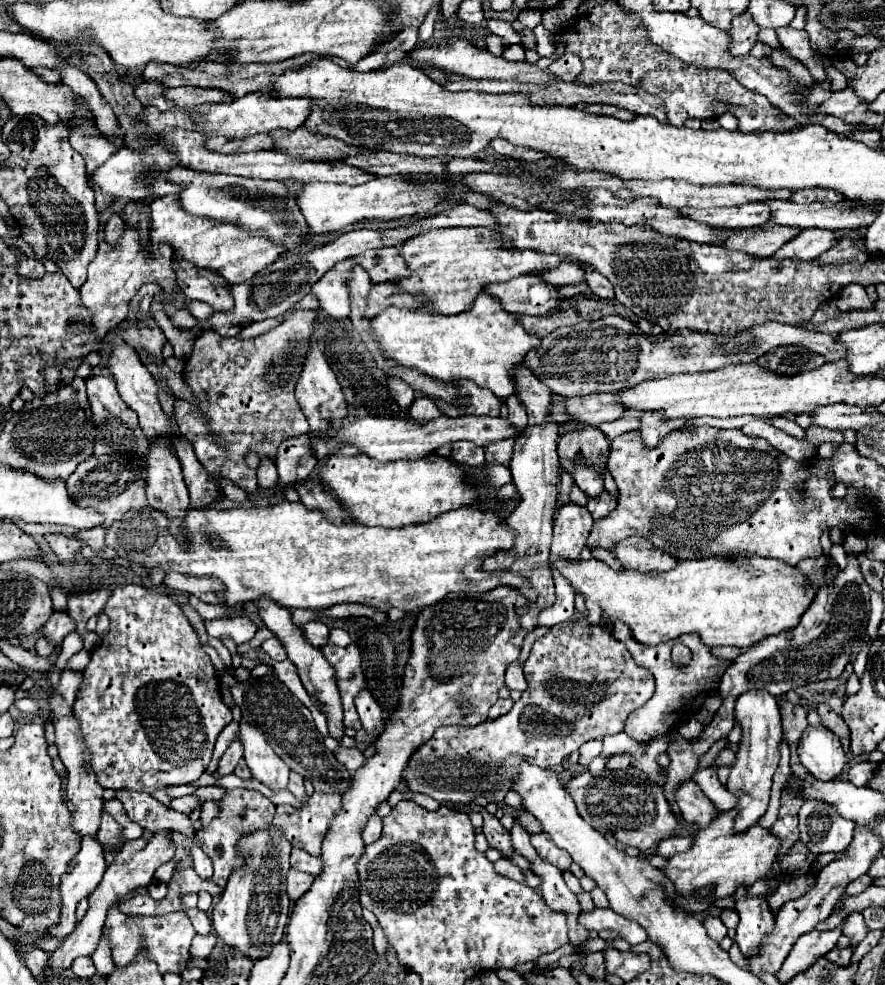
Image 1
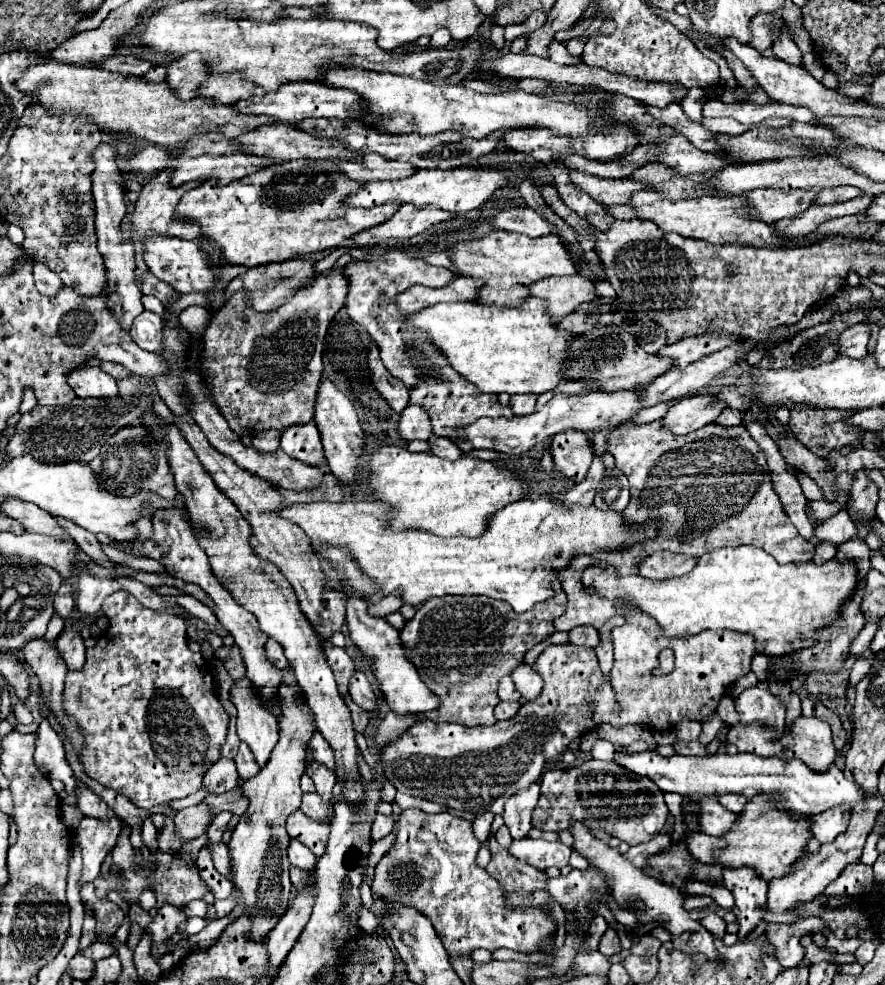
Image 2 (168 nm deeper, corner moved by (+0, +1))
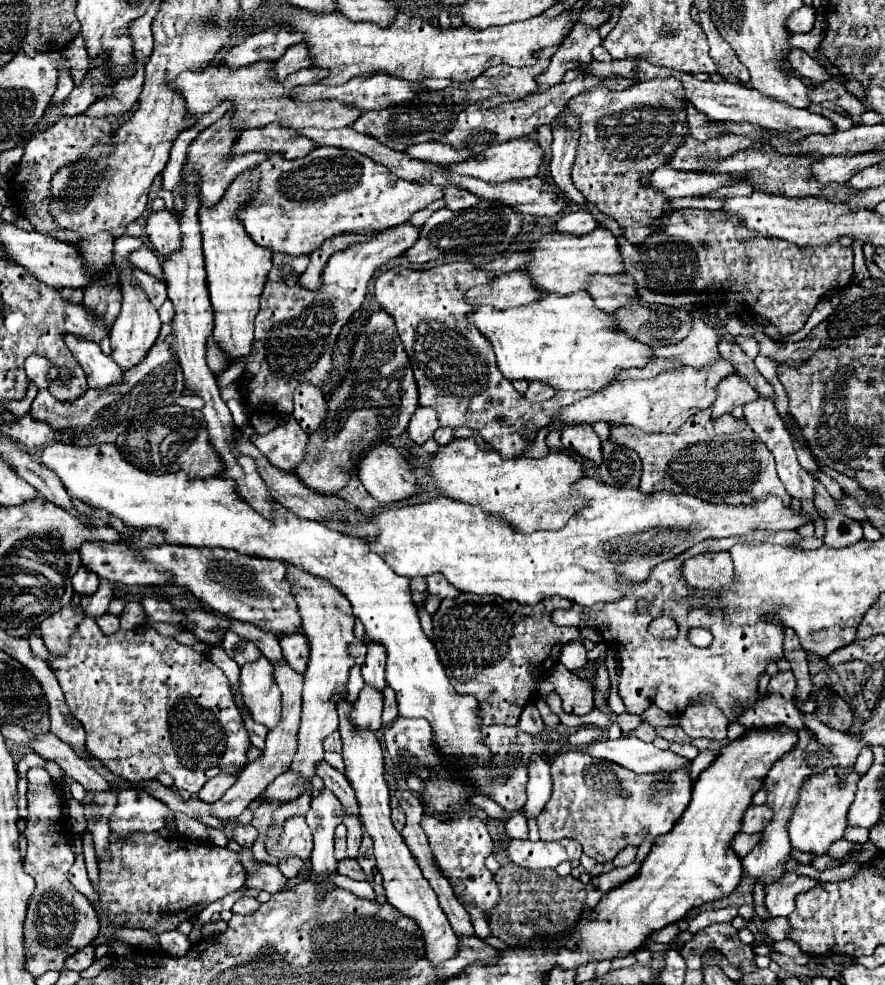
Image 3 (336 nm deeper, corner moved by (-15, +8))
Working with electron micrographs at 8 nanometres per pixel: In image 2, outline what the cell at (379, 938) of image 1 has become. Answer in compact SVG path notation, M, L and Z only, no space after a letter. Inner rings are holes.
M360 908L360 926L362 926L362 930L364 932L370 932L370 934L376 934L378 932L378 918L370 912L370 910L366 910L366 908Z

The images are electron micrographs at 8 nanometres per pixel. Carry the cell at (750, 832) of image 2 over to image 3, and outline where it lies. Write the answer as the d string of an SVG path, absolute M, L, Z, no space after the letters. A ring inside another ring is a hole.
M831 767L823 775L811 775L801 787L799 801L787 825L791 847L815 855L825 855L829 845L841 839L843 831L847 829L847 811L849 805L853 803L859 779L861 775L855 769L841 769L841 767ZM839 781L843 781L843 785L839 785Z

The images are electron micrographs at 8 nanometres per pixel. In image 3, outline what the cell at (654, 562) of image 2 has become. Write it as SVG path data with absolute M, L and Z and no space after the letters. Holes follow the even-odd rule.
M729 551L705 553L685 561L683 577L695 589L725 593L735 579L735 567Z

